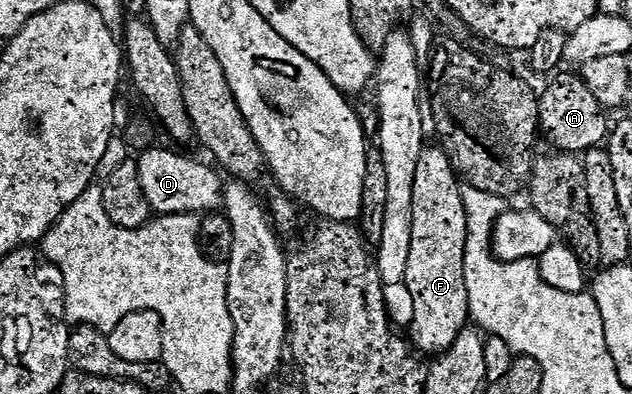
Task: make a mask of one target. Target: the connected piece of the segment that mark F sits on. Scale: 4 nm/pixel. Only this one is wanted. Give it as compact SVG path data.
M441 145L422 149L420 164L416 164L416 184L412 184L412 252L408 252L406 287L412 292L414 305L408 338L423 355L437 356L452 348L471 321L464 284L468 220L462 187L460 175Z

